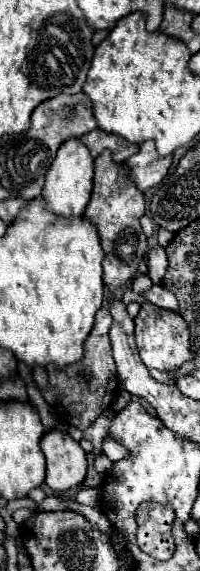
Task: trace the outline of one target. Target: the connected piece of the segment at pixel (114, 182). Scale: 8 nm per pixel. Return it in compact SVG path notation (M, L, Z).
M110 151L102 153L94 161L94 189L92 199L86 207L84 217L96 225L100 243L104 249L104 285L118 293L126 285L130 285L138 273L138 265L146 259L148 253L148 241L140 227L140 217L144 215L144 195L136 189L132 181L122 179L124 165L116 165L110 159Z

